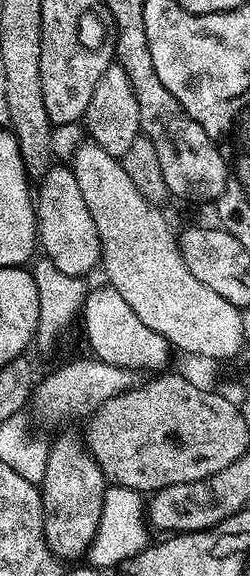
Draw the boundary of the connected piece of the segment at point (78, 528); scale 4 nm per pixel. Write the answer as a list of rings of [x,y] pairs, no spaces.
[[[60,437],[56,442],[51,442],[46,471],[38,488],[44,508],[44,534],[50,551],[61,559],[83,558],[98,531],[106,478],[81,438],[79,441],[76,437]]]

